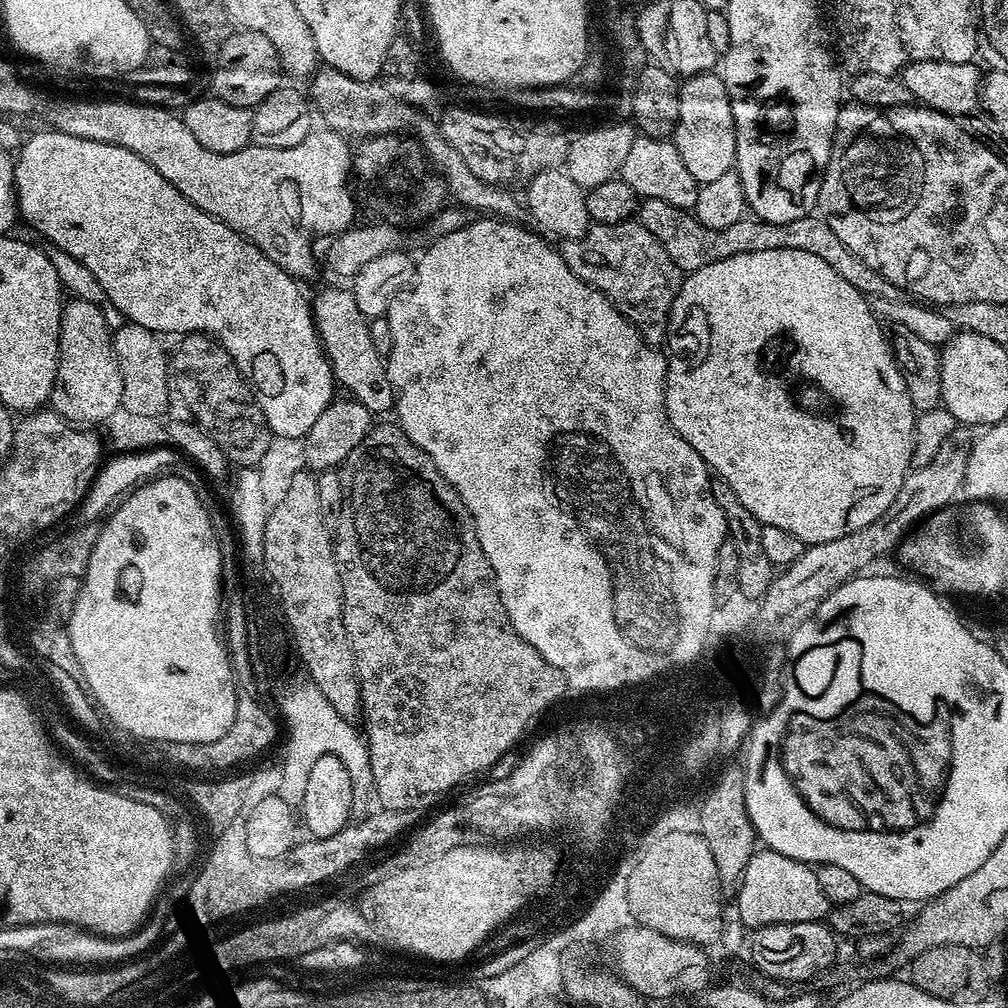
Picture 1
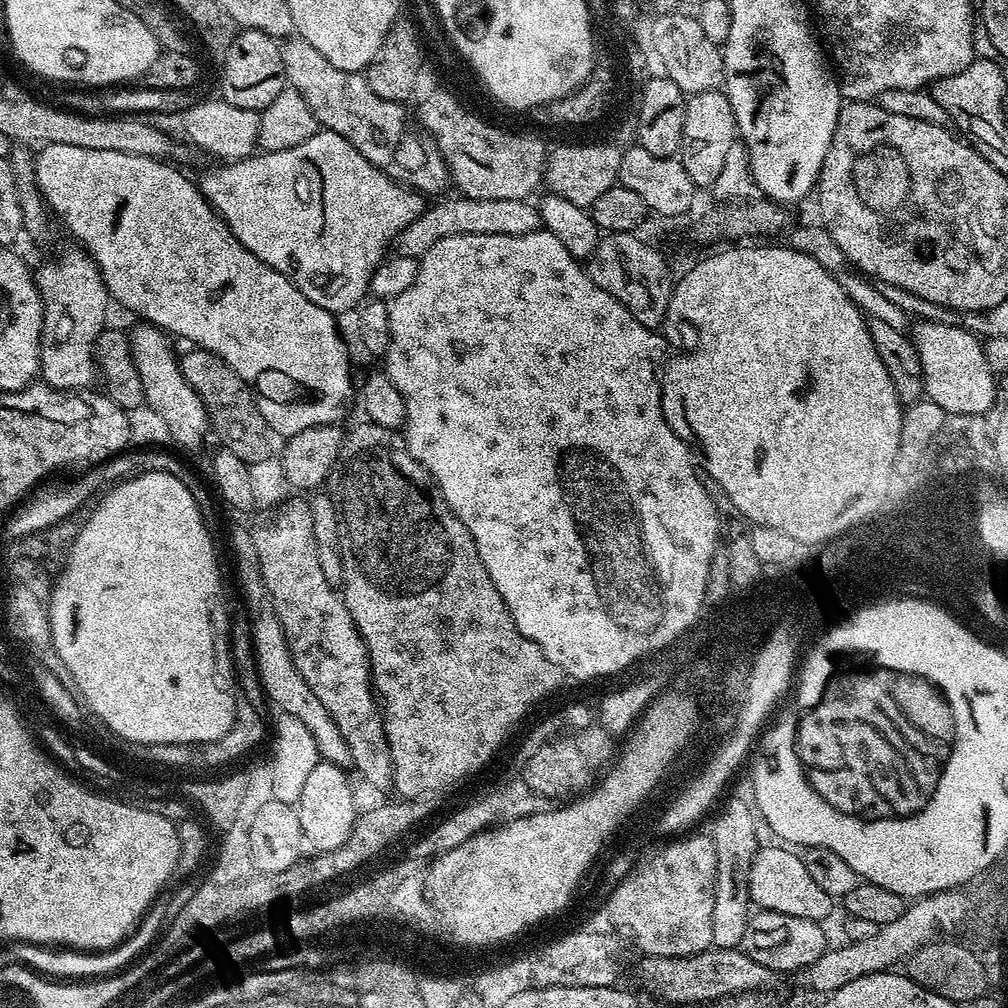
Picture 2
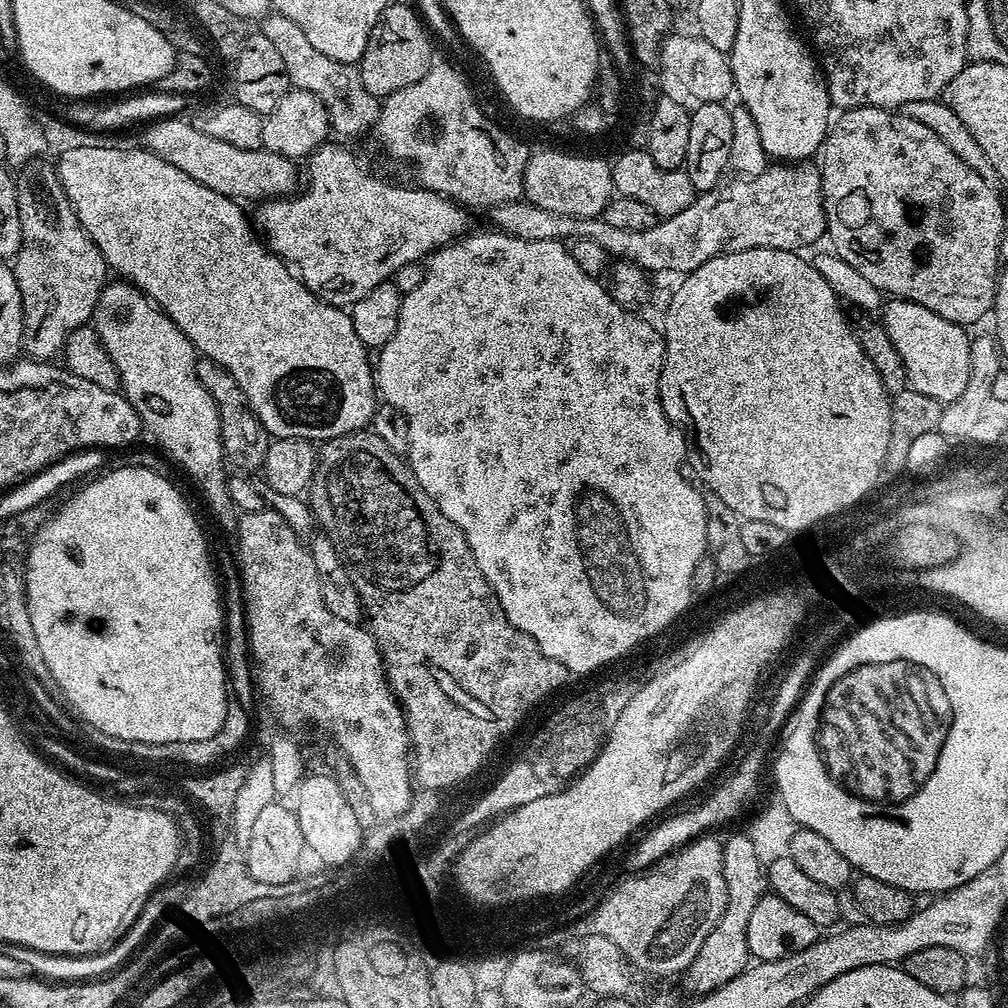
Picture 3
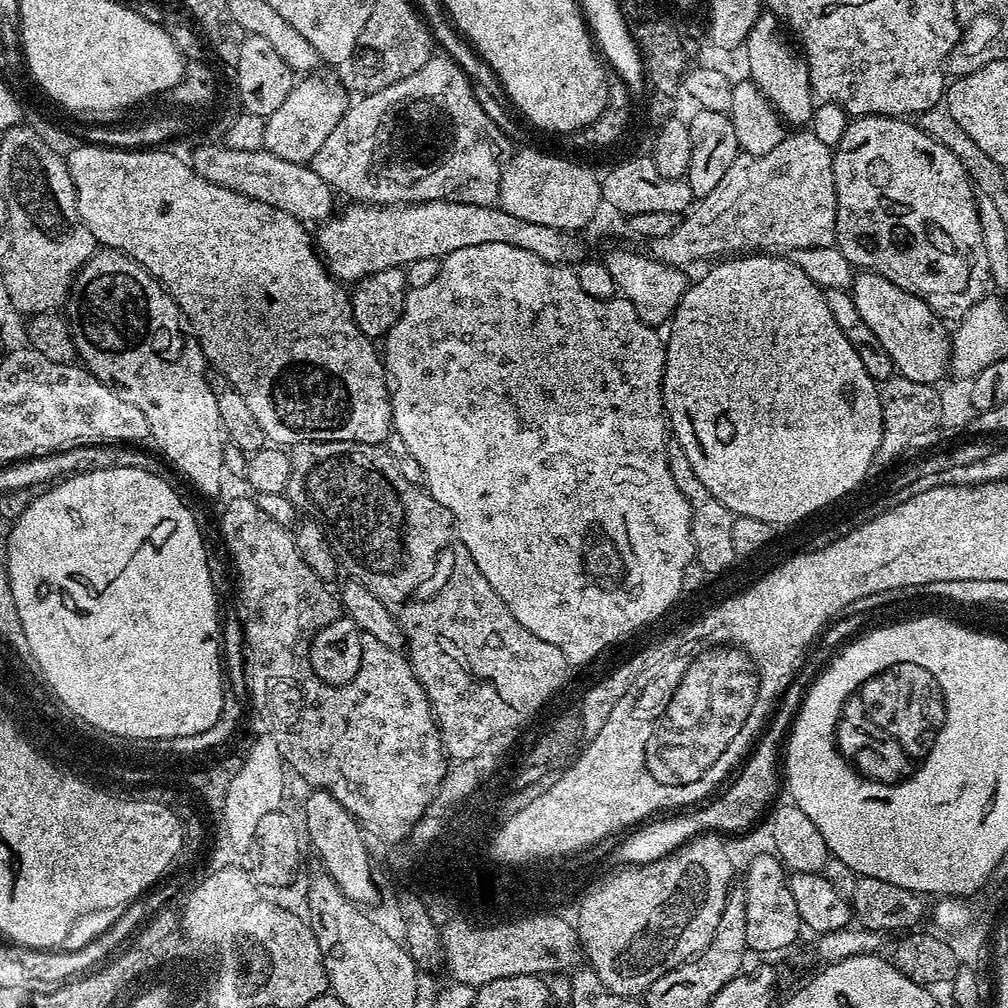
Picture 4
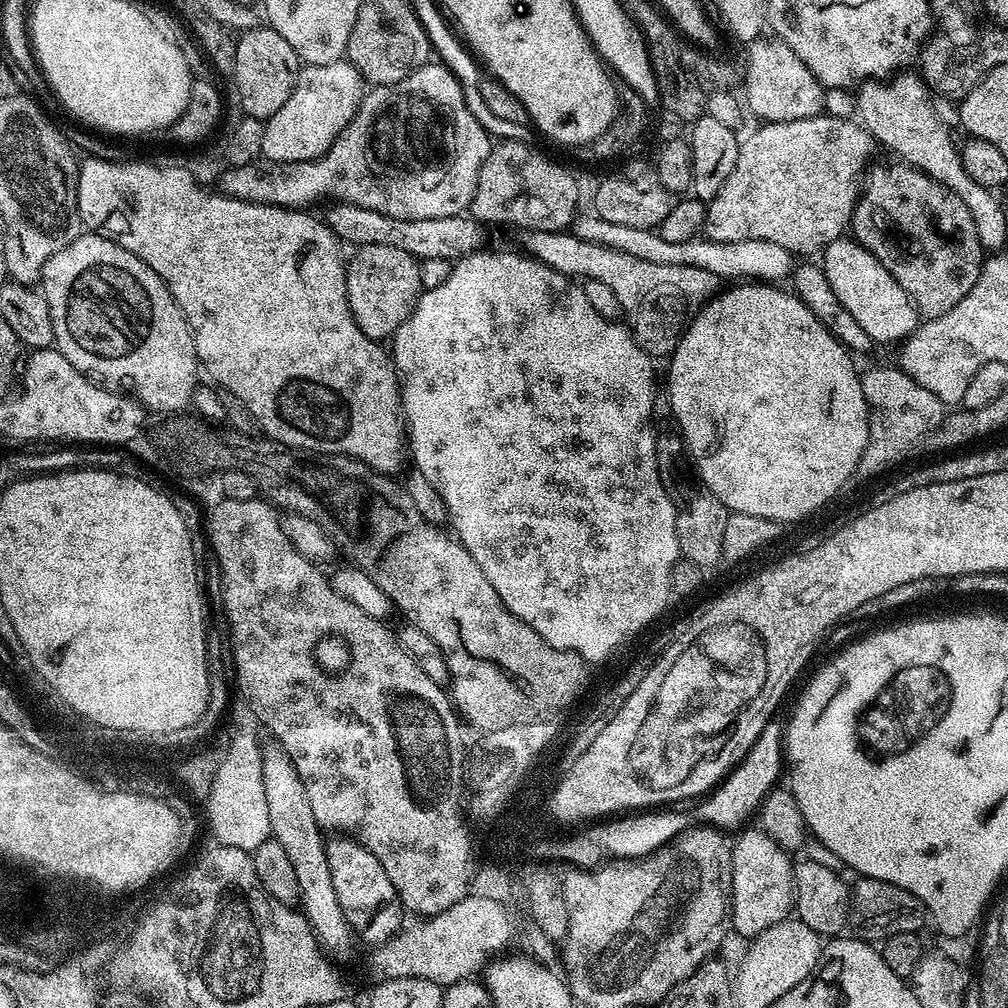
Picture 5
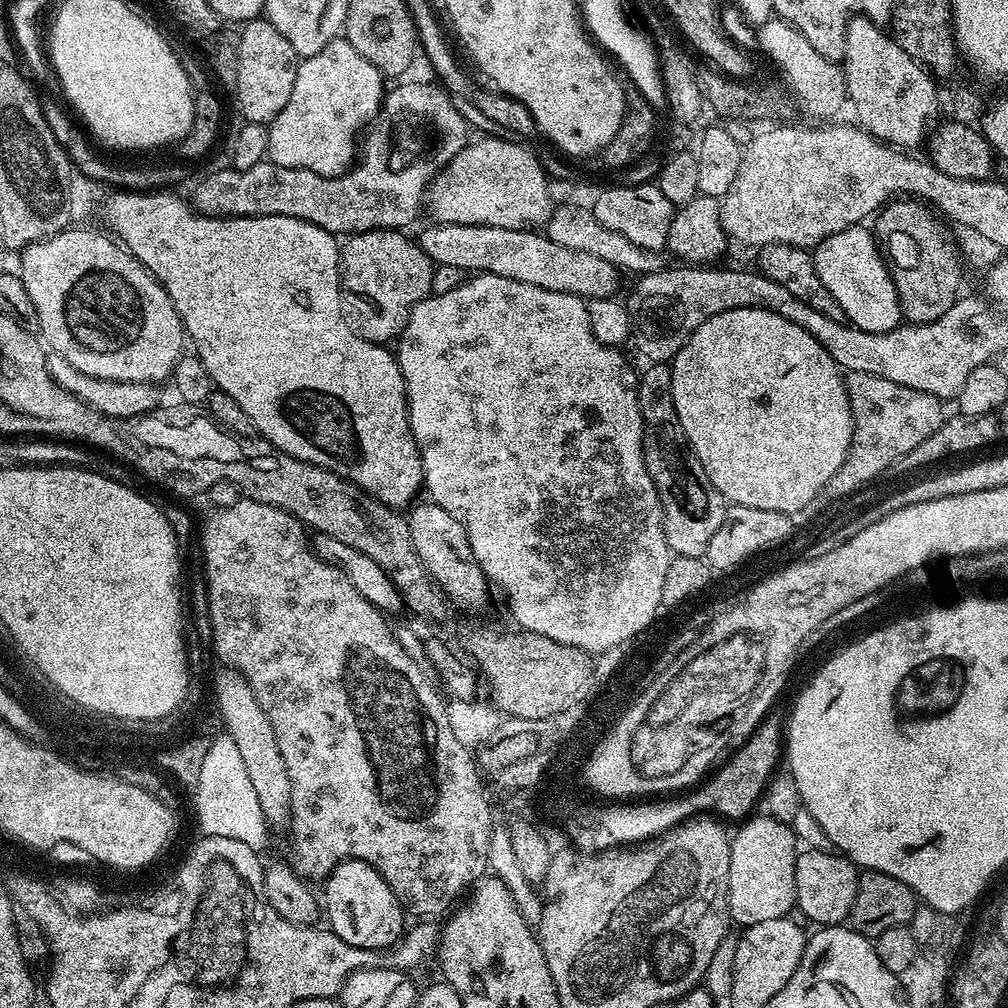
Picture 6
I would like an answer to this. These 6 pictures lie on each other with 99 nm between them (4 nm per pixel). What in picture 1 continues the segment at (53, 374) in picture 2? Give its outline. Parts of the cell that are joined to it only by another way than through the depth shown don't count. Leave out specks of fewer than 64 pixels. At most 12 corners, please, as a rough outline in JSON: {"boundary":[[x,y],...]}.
{"boundary":[[69,299],[51,411],[103,425],[122,374],[98,306]]}

